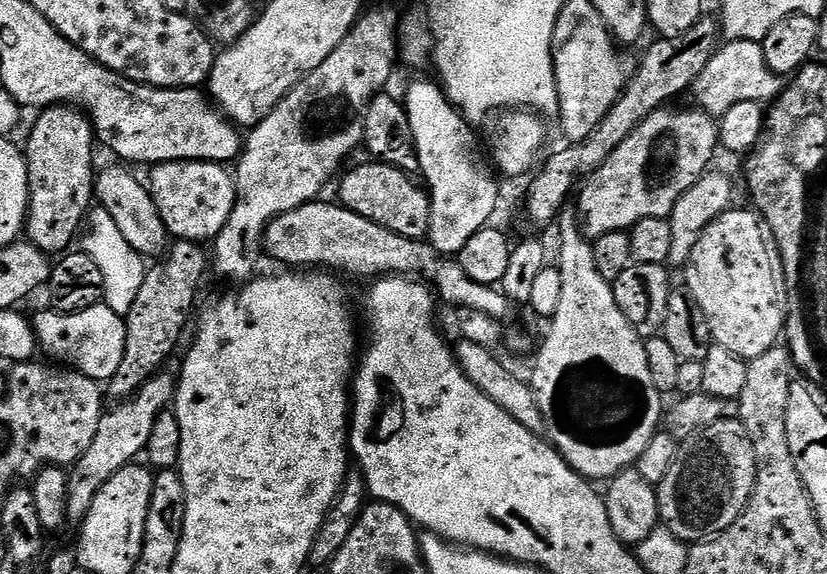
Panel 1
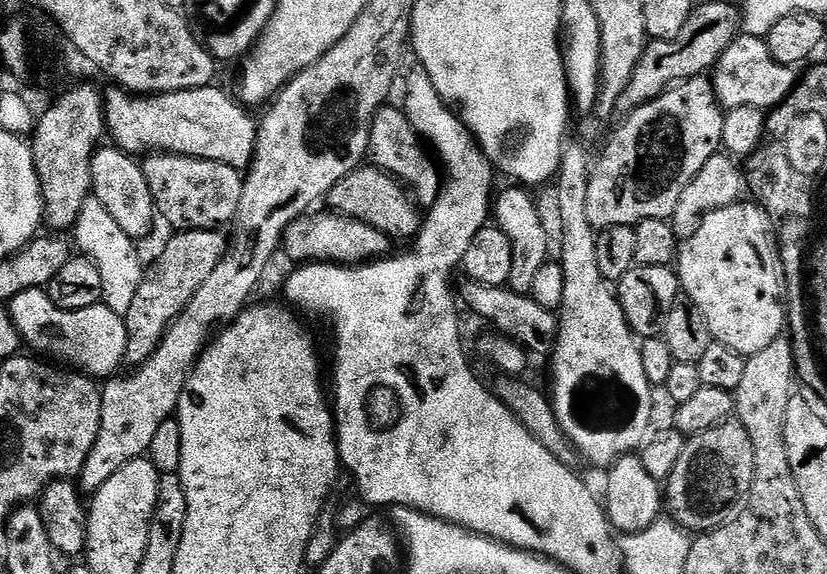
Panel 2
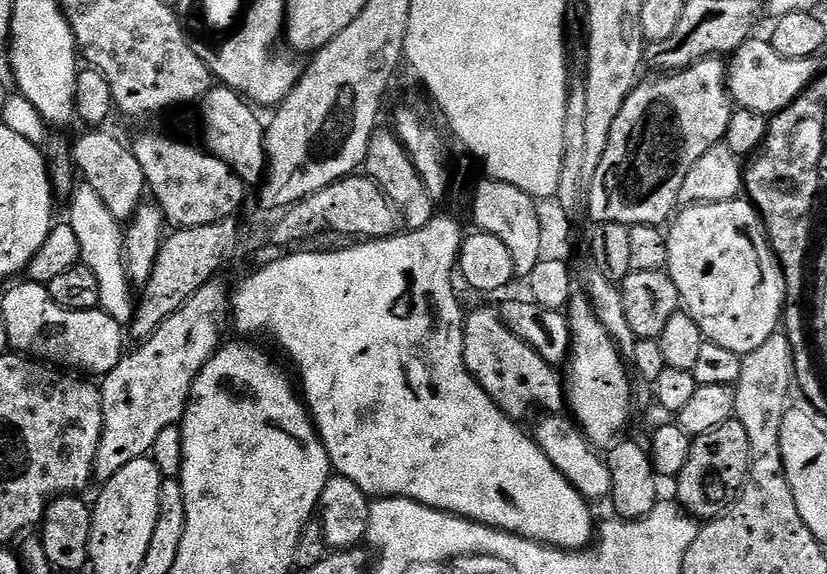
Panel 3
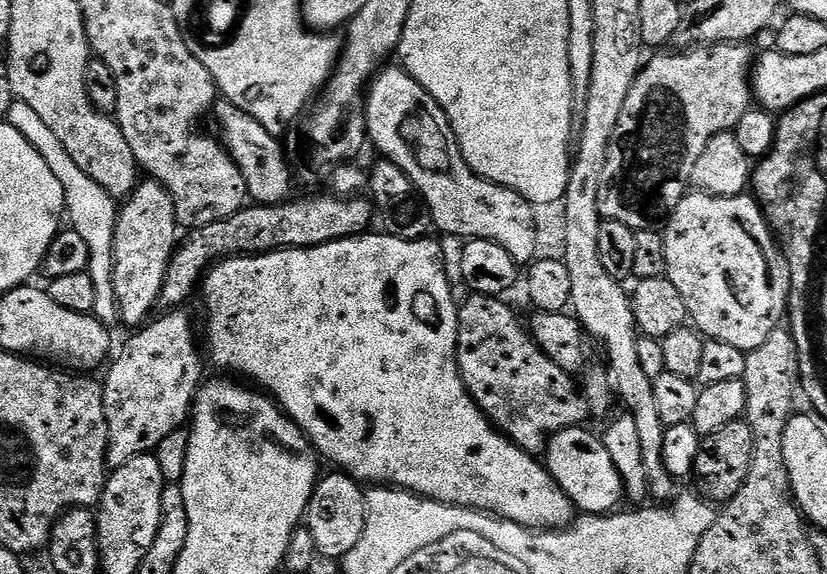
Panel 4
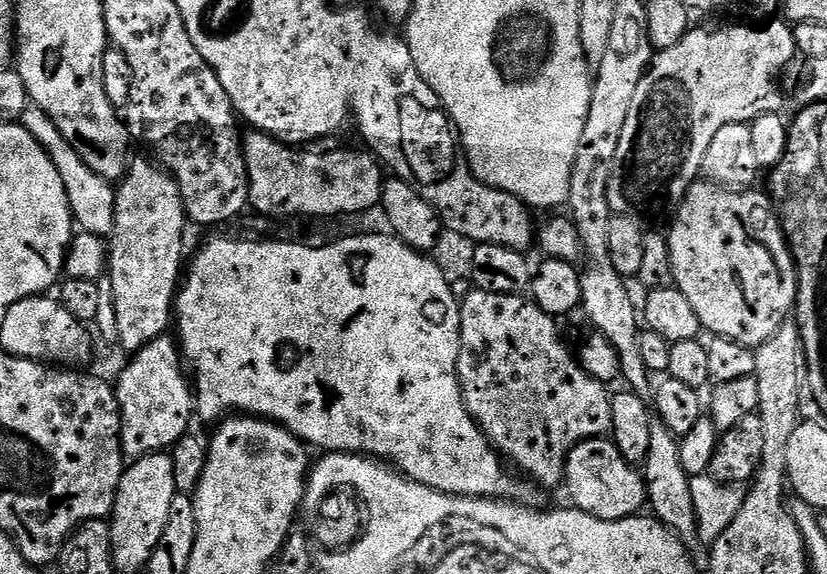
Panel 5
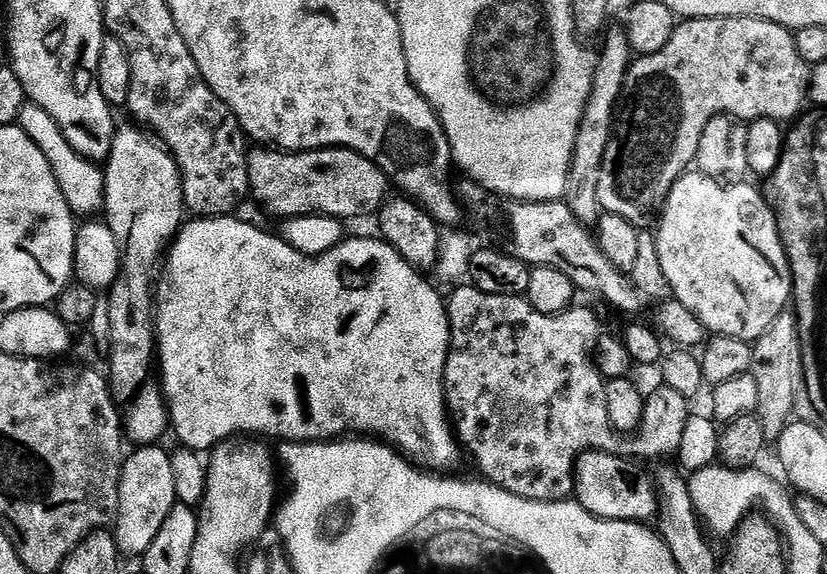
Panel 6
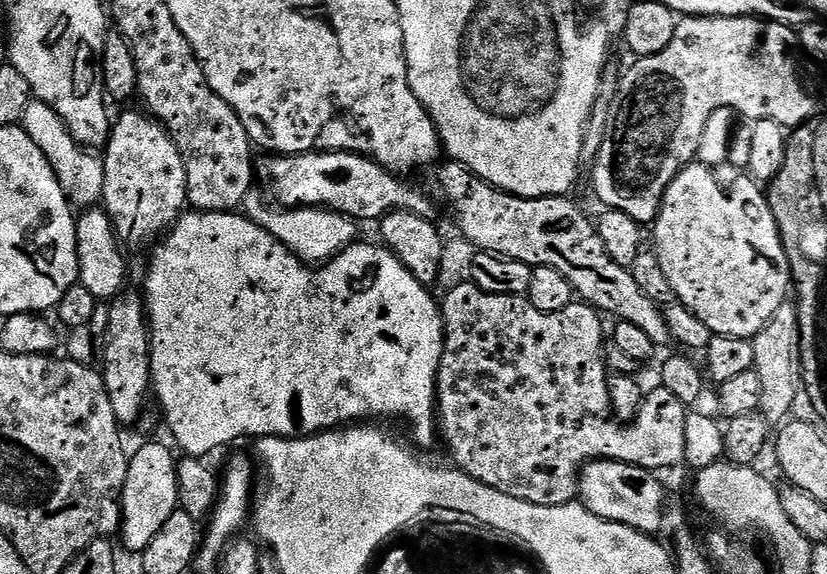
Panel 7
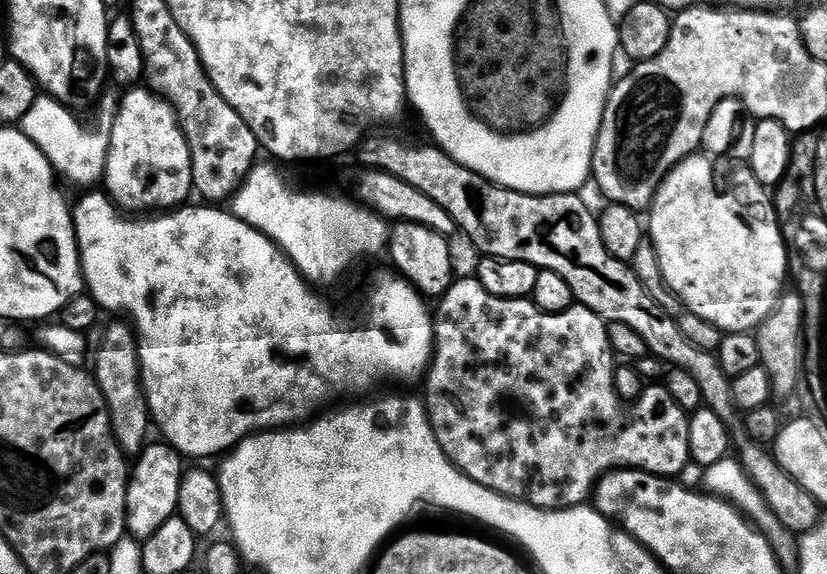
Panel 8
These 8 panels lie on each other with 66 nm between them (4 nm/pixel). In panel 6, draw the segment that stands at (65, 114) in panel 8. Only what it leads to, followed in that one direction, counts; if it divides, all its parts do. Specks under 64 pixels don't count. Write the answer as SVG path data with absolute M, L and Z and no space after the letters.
M25 103L24 109L20 111L18 126L35 142L38 150L42 150L46 162L50 162L50 170L54 170L54 178L73 214L80 218L83 216L92 218L95 217L92 216L95 212L96 215L103 213L104 173L101 165L78 154L78 150L74 150L74 146L70 146L70 142L66 142L58 122L54 122L54 118L50 118L50 114L46 114L46 110L42 110L34 103Z

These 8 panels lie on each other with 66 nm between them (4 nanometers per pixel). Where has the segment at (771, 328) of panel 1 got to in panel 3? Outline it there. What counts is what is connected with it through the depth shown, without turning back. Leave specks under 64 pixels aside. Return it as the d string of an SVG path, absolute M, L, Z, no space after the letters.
M747 198L714 202L713 204L689 204L683 211L671 221L670 227L666 232L666 243L668 246L666 271L668 276L674 282L674 286L678 286L678 294L680 295L683 307L686 309L688 315L694 318L694 322L698 322L698 326L702 330L707 343L723 346L726 350L734 350L734 354L738 354L741 358L749 356L751 352L758 350L758 346L762 346L762 342L766 342L766 338L770 338L781 327L784 315L784 299L788 293L784 271L774 254L772 243L768 241L768 232L764 228L764 221L761 220L756 207L752 205L752 201Z

